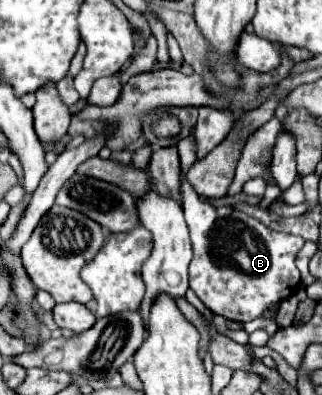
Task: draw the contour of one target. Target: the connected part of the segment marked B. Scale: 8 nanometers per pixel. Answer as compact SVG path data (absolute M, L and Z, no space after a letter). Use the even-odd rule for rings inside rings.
M194 127L186 139L178 141L178 153L182 165L180 201L194 249L194 257L190 261L192 291L212 313L238 323L252 321L270 305L292 297L300 283L296 255L302 249L304 239L298 235L272 231L234 207L212 207L208 201L200 199L190 181L186 181L188 169L198 161Z

